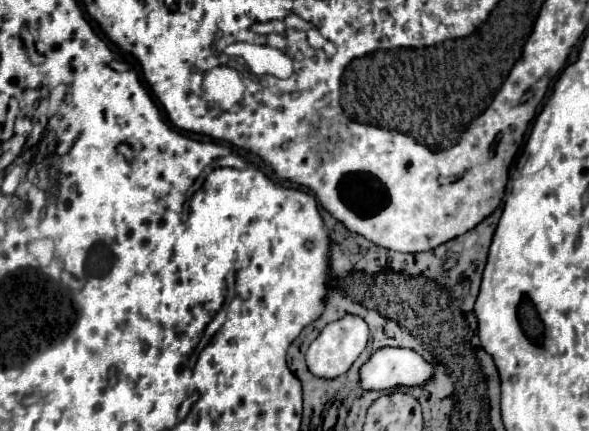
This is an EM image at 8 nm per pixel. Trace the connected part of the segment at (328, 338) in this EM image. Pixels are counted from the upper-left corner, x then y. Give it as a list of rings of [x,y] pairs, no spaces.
[[[345,315],[339,321],[325,325],[325,329],[307,349],[307,369],[315,377],[323,377],[323,379],[335,379],[343,375],[353,365],[353,361],[359,357],[359,353],[365,349],[367,337],[369,337],[369,327],[357,315]]]

